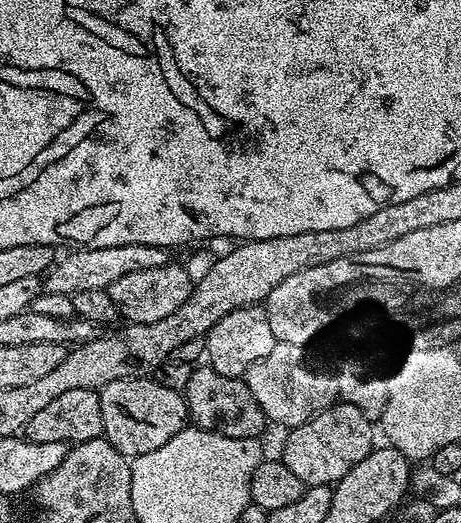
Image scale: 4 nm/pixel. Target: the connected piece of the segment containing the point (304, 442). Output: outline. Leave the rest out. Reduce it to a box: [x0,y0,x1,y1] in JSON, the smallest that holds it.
[280,402,376,486]

